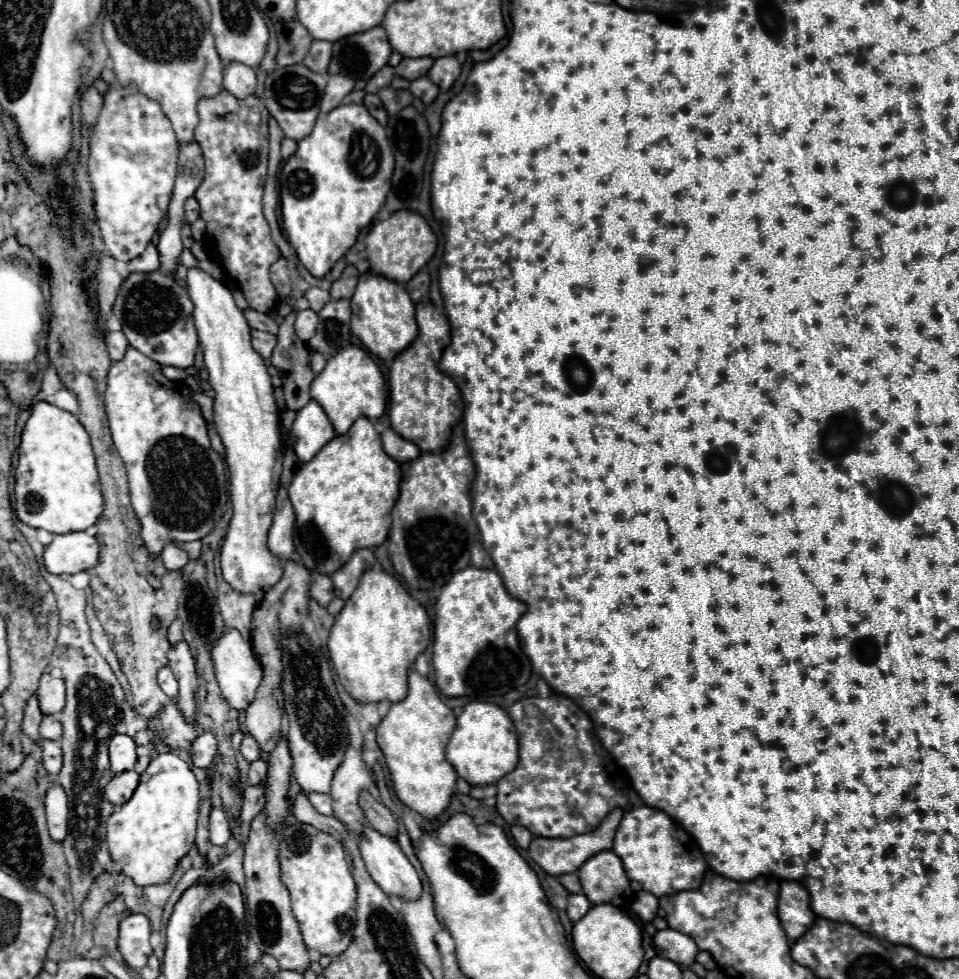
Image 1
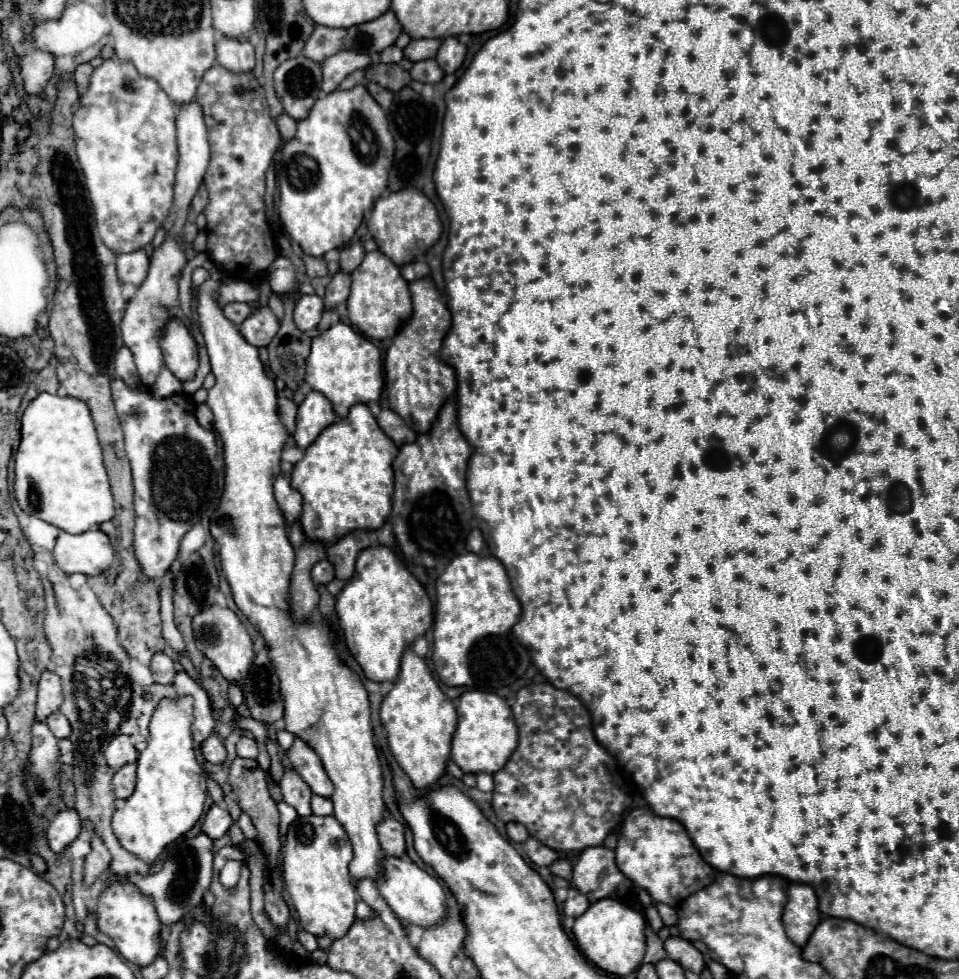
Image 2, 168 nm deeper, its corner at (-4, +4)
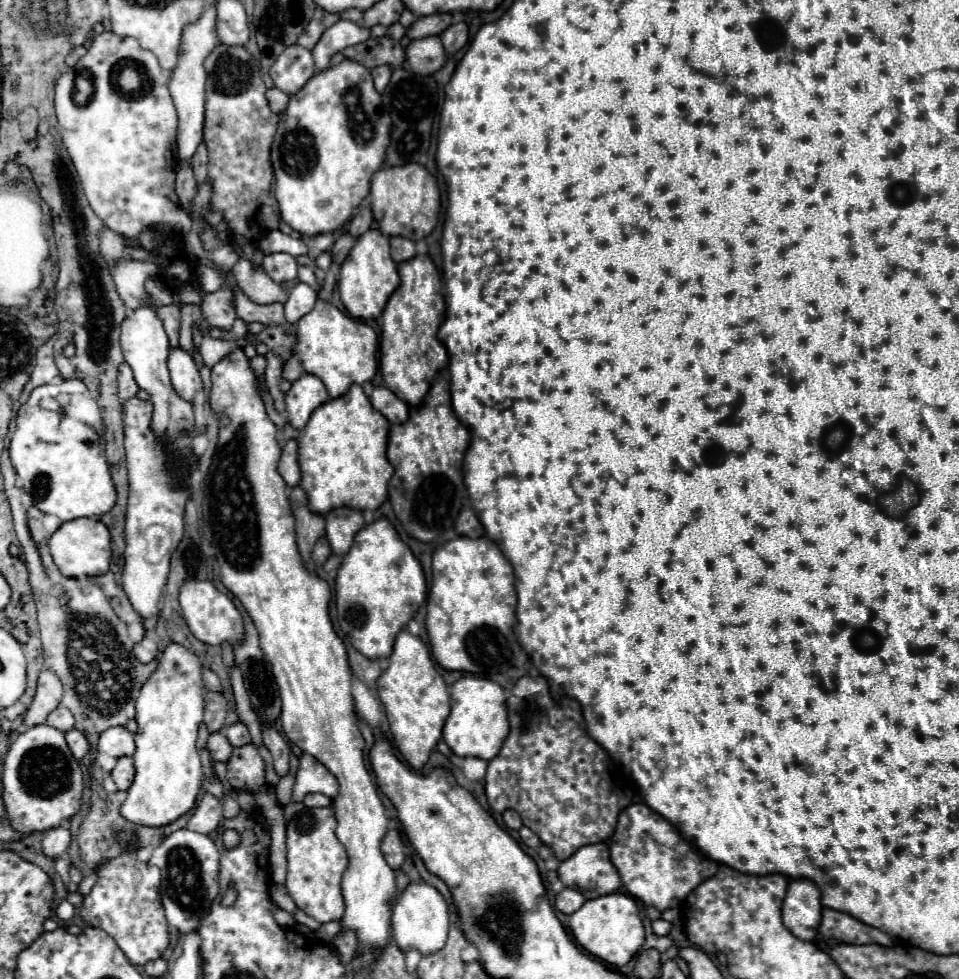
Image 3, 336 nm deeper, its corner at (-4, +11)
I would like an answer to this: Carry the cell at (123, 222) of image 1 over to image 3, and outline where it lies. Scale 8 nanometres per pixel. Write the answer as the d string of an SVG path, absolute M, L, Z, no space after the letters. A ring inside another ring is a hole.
M108 31L94 37L82 61L74 69L68 69L68 73L64 73L56 83L56 115L60 123L60 135L64 145L68 147L68 153L72 155L72 163L80 175L80 183L90 201L90 207L100 217L104 227L126 239L138 239L146 229L154 225L168 225L178 235L186 235L190 231L192 219L180 207L174 191L178 165L178 117L168 91L168 83L170 73L158 65L158 59L150 51L140 49L136 39L118 37L116 33ZM126 67L132 67L140 73L140 89L126 91L120 87L118 77ZM82 73L92 81L94 93L84 107L78 107L74 103L74 81Z

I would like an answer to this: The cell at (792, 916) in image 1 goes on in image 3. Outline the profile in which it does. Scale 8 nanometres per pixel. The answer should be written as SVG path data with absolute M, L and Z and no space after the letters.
M792 879L782 905L786 929L802 941L812 941L820 925L820 891L810 879Z

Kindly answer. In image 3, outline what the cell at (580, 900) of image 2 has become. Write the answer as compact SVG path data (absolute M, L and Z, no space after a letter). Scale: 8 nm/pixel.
M566 887L566 889L562 889L562 891L556 895L556 909L570 915L570 913L578 911L584 901L586 901L586 899L584 899L584 895L582 895L580 891Z

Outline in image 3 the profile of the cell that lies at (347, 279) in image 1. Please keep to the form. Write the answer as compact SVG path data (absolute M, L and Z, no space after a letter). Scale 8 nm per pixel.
M364 207L348 223L348 233L352 235L352 239L358 239L362 233L366 233L370 229L370 225L372 225L372 211L370 211L370 207Z

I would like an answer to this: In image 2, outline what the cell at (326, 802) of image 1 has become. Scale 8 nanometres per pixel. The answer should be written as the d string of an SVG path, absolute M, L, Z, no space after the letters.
M314 794L312 796L312 812L316 816L328 816L328 814L332 814L332 800Z

